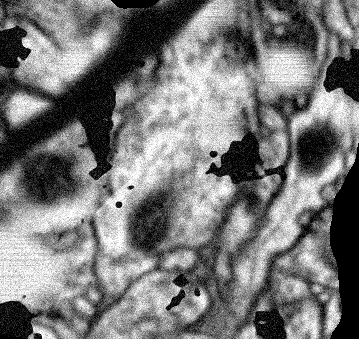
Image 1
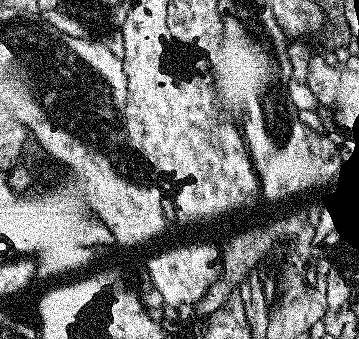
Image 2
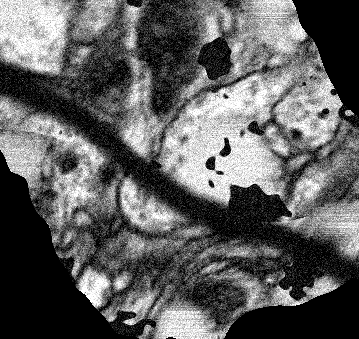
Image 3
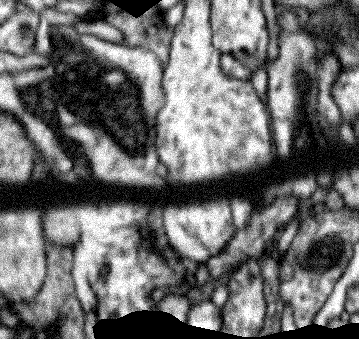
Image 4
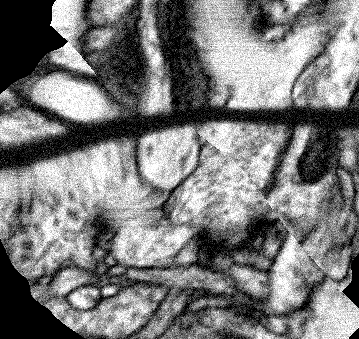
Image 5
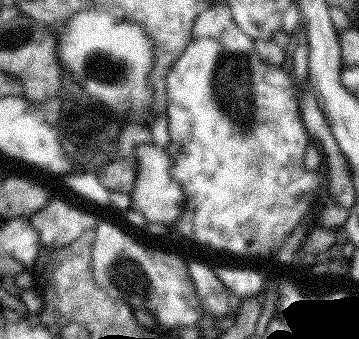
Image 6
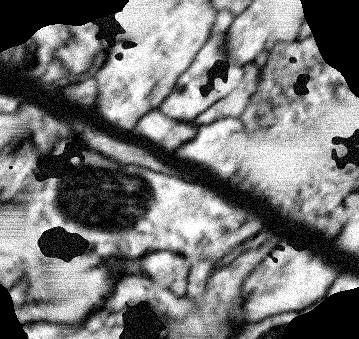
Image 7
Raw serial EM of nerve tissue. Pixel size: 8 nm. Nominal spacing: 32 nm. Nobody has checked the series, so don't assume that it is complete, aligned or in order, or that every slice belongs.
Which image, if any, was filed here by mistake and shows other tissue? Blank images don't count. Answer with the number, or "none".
7

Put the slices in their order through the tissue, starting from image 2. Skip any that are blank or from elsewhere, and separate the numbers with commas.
2, 5, 4, 3, 1, 6

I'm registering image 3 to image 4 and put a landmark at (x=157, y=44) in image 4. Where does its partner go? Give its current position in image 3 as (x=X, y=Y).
(x=241, y=65)

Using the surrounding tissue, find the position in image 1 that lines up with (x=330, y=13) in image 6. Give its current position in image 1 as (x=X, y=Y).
(x=249, y=316)

